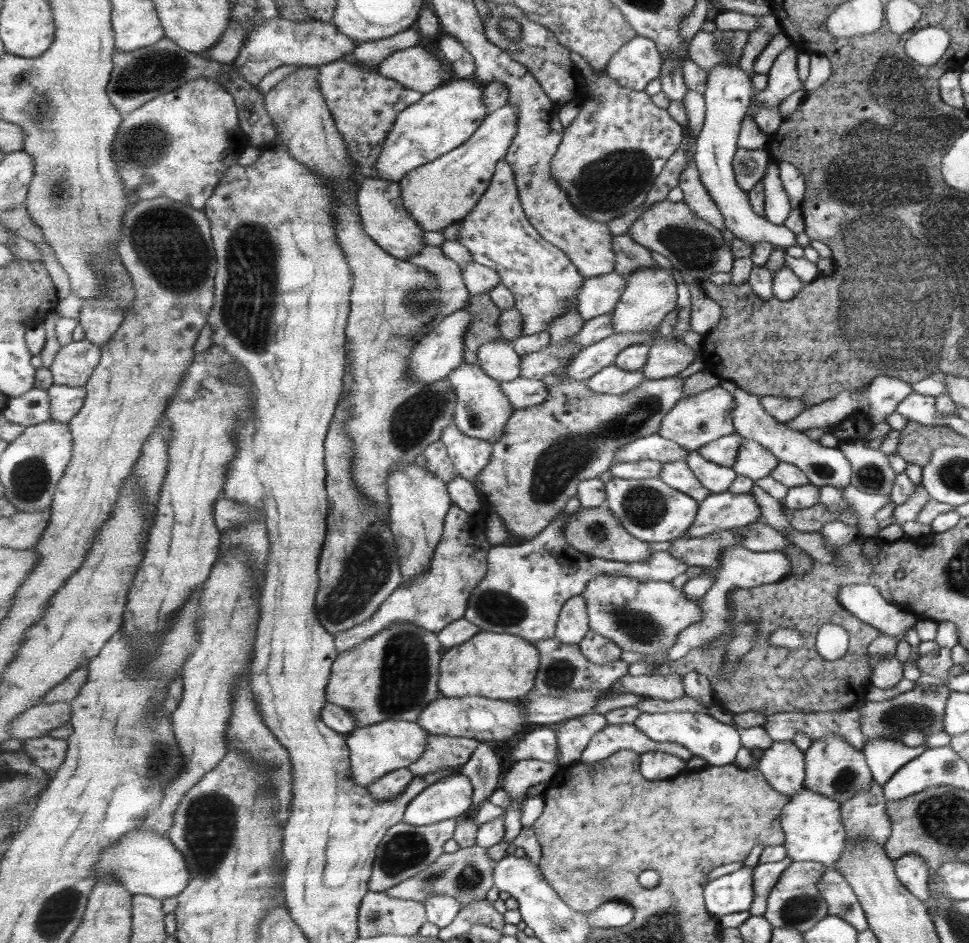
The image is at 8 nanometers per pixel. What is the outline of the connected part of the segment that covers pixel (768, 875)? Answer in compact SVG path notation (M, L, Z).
M787 857L779 862L766 862L765 864L757 863L754 866L754 891L755 898L749 912L754 916L762 916L766 910L766 900L773 886L778 882L780 875L792 860Z

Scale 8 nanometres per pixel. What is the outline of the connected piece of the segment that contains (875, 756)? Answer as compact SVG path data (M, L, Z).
M877 737L864 740L862 753L870 770L873 783L880 787L903 764L928 749L926 745L905 746L902 742Z

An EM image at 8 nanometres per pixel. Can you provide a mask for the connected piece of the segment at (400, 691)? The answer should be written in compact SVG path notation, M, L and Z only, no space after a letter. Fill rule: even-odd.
M393 623L374 637L338 656L326 688L328 702L347 708L347 712L351 712L358 722L356 728L384 720L417 721L429 704L443 696L439 688L439 679L442 675L440 664L446 651L447 648L439 640L437 633L416 624Z

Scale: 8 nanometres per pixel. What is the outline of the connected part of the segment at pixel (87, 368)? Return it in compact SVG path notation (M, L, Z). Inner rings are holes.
M86 338L62 346L50 368L53 384L84 387L102 359L102 348Z

